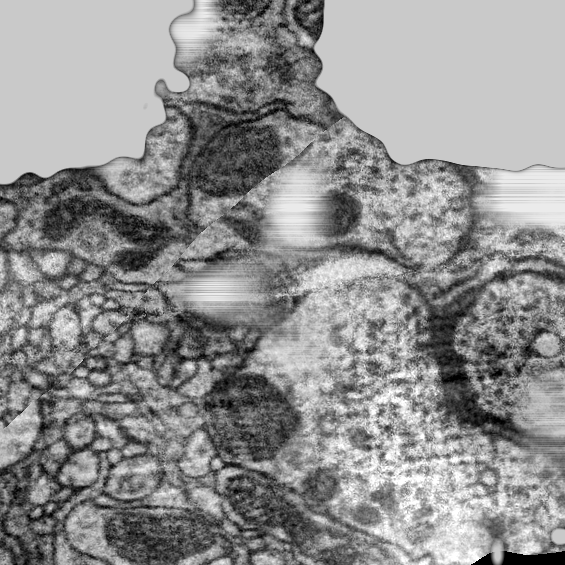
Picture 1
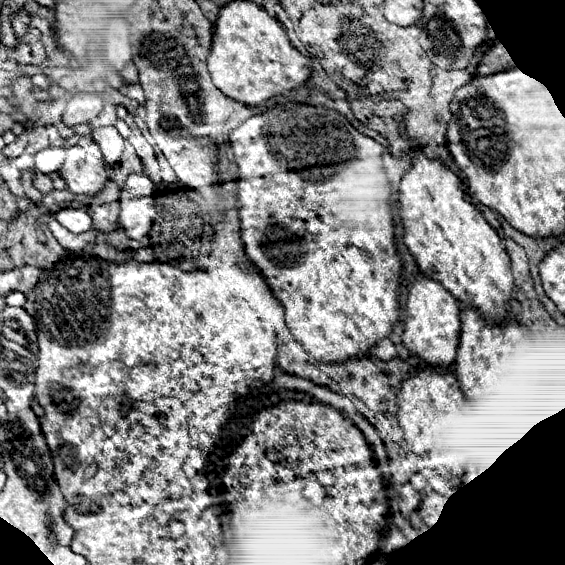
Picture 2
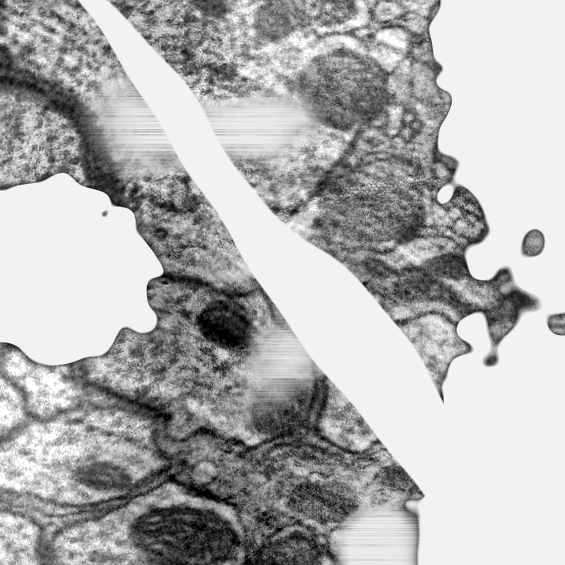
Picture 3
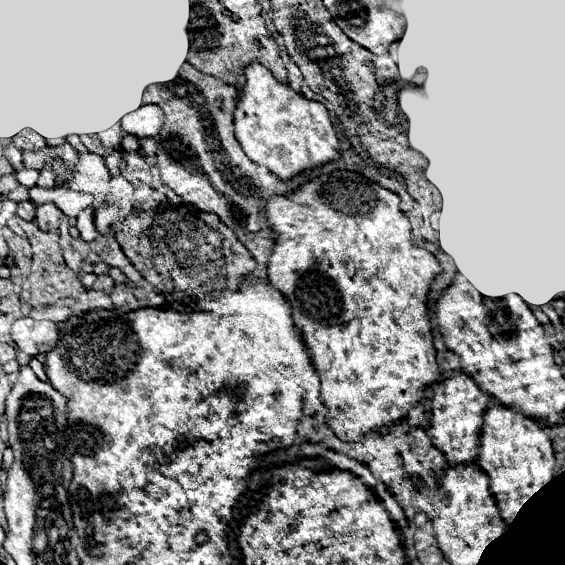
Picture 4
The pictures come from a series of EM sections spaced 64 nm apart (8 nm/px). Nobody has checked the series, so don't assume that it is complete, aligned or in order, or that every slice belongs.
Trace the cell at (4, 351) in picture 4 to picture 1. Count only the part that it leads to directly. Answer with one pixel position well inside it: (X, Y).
(205, 500)

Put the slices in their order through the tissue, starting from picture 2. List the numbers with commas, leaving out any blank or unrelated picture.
2, 1, 3, 4

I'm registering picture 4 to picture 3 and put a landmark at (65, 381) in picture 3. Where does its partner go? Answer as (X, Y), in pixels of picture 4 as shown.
(445, 385)

